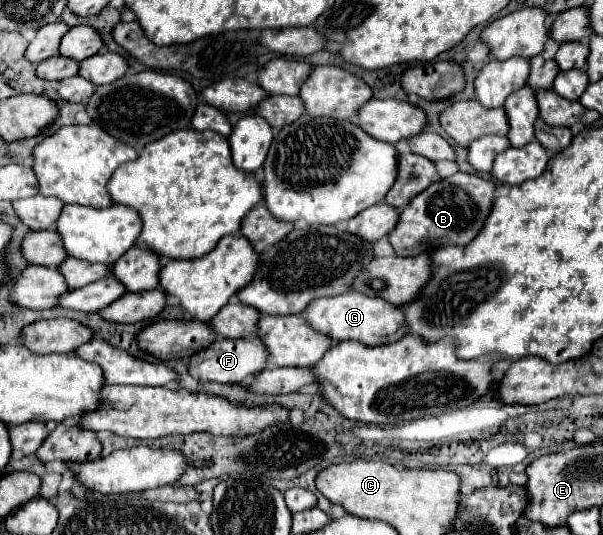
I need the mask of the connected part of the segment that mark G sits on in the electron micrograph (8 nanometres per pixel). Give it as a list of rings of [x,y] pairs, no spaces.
[[[346,292],[332,298],[316,298],[310,306],[302,312],[310,326],[334,340],[358,340],[362,344],[388,344],[400,340],[406,334],[406,320],[404,310],[400,306],[392,306],[386,300],[364,296],[362,292]]]

